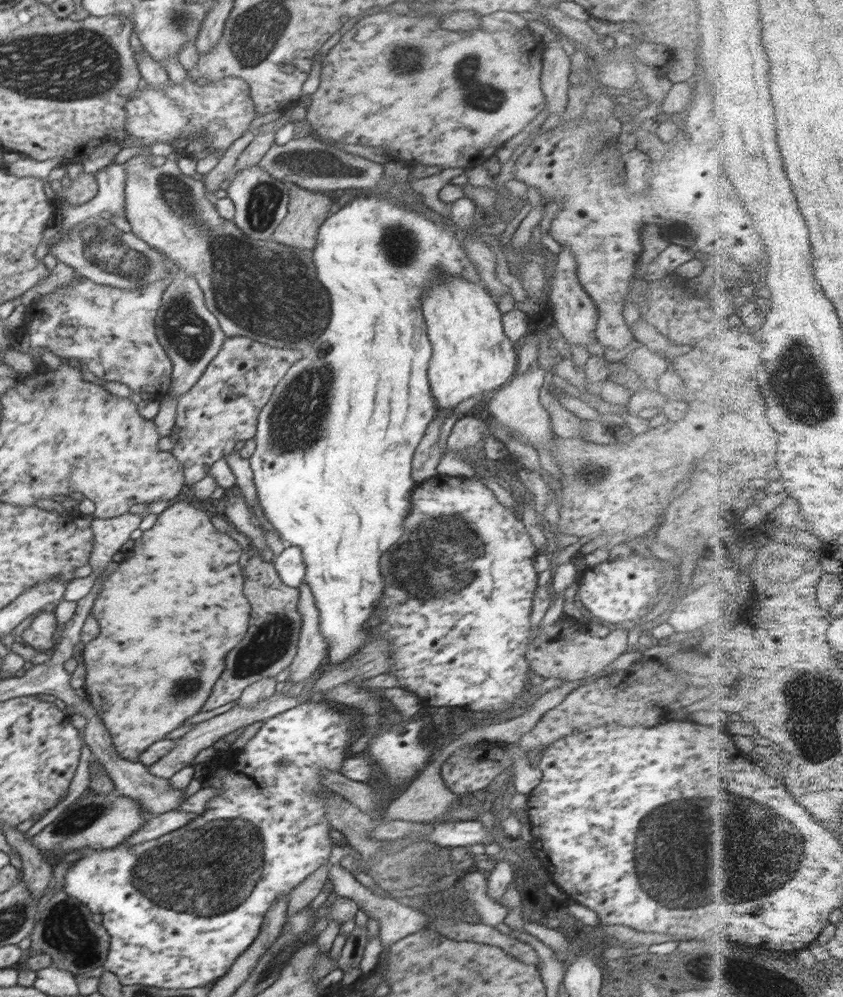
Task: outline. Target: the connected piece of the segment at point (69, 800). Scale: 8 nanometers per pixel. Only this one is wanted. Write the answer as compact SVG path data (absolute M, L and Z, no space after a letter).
M85 740L82 742L82 750L80 750L80 752L78 766L69 784L66 798L58 803L56 807L52 808L52 810L48 811L42 819L32 826L26 832L26 838L33 838L36 834L43 831L48 824L52 824L56 818L59 818L64 810L76 802L76 800L82 797L84 792L86 792L90 783L90 757L92 757L92 754L88 744L85 743Z

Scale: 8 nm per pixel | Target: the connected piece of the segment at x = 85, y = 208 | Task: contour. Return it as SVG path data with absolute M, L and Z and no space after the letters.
M120 163L98 170L95 176L99 186L94 198L78 205L64 204L62 229L67 230L88 218L123 216L125 214L125 183L128 181Z

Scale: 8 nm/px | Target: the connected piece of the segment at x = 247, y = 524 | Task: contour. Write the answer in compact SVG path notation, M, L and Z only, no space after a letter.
M232 485L226 489L223 497L227 522L249 538L251 550L264 554L269 548L265 532L252 522L251 510L238 486Z

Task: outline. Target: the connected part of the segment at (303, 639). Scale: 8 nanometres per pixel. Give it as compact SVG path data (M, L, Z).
M303 582L299 586L300 596L297 604L298 613L302 613L302 628L300 631L300 638L295 654L294 660L289 666L290 678L288 681L292 681L294 684L308 680L310 676L319 674L322 670L322 661L327 658L327 642L319 629L319 610L317 609L313 594L309 584Z

